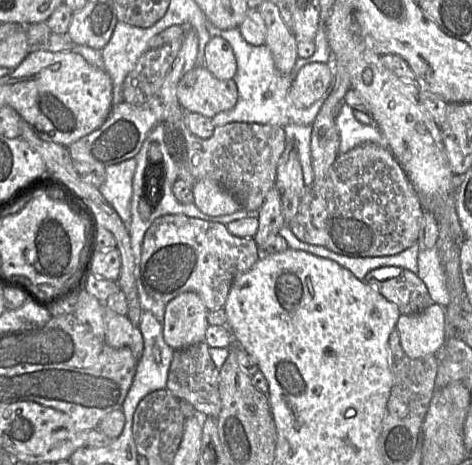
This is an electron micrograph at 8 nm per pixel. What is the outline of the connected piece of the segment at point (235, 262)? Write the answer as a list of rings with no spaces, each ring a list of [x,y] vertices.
[[[182,214],[157,218],[146,231],[141,253],[140,276],[146,293],[167,305],[184,292],[194,292],[209,311],[222,309],[234,280],[250,270],[261,252],[253,238],[232,235],[226,225]]]

